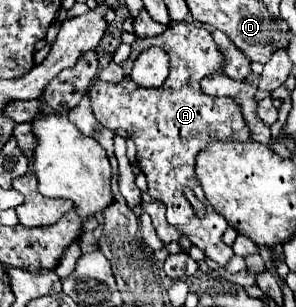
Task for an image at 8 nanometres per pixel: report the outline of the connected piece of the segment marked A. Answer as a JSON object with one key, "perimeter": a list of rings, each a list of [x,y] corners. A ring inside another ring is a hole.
{"perimeter":[[[171,23],[165,33],[157,35],[157,37],[147,37],[147,39],[135,39],[133,45],[131,45],[131,55],[127,61],[121,63],[123,71],[125,71],[125,77],[119,81],[119,83],[107,83],[107,81],[101,81],[97,79],[89,91],[89,97],[91,97],[91,109],[93,109],[93,115],[95,119],[105,125],[105,127],[111,127],[111,129],[125,129],[127,135],[135,141],[135,147],[137,147],[137,163],[141,167],[141,171],[145,173],[147,177],[147,183],[149,183],[149,195],[157,201],[161,201],[165,207],[167,207],[167,221],[169,225],[173,225],[175,229],[179,229],[183,235],[187,235],[191,239],[193,245],[197,245],[209,259],[217,261],[219,265],[227,265],[227,261],[233,257],[233,249],[227,247],[223,243],[223,233],[227,229],[227,221],[207,203],[205,199],[205,193],[197,181],[197,175],[195,175],[195,159],[197,155],[207,147],[209,141],[249,141],[251,135],[249,135],[249,129],[243,121],[243,115],[241,115],[241,107],[233,101],[233,99],[227,99],[227,97],[209,97],[201,91],[201,85],[199,81],[213,73],[213,71],[221,71],[221,51],[217,49],[213,37],[211,37],[211,31],[207,31],[205,27],[195,27],[193,23]],[[153,45],[159,45],[165,49],[165,53],[169,55],[169,77],[167,81],[161,85],[161,87],[141,87],[141,85],[133,85],[133,79],[131,79],[131,67],[135,63],[135,59],[139,57],[139,53],[145,49],[145,47],[153,47]],[[185,187],[191,187],[197,195],[197,199],[201,203],[207,205],[207,217],[205,219],[197,219],[197,215],[193,213],[193,207],[191,203],[187,201],[183,189]]]}

